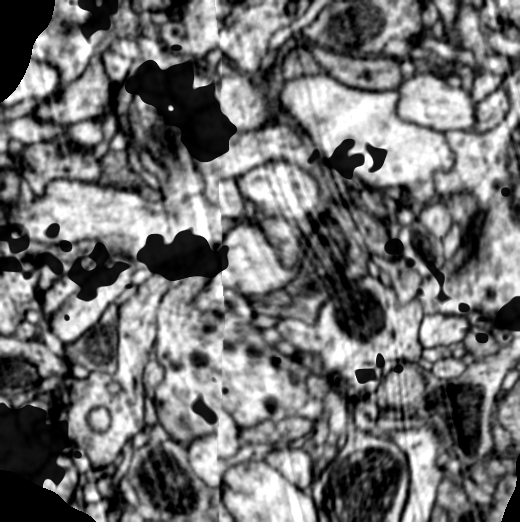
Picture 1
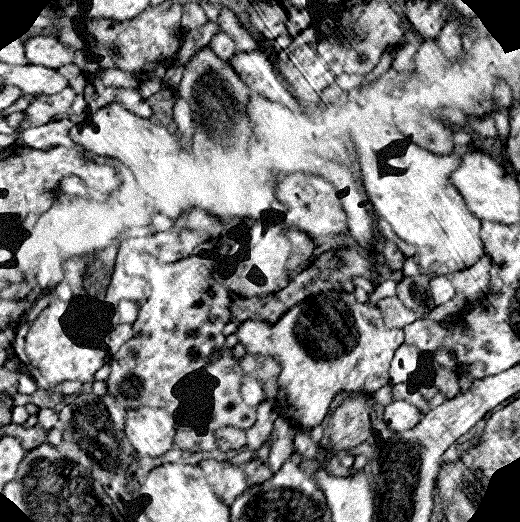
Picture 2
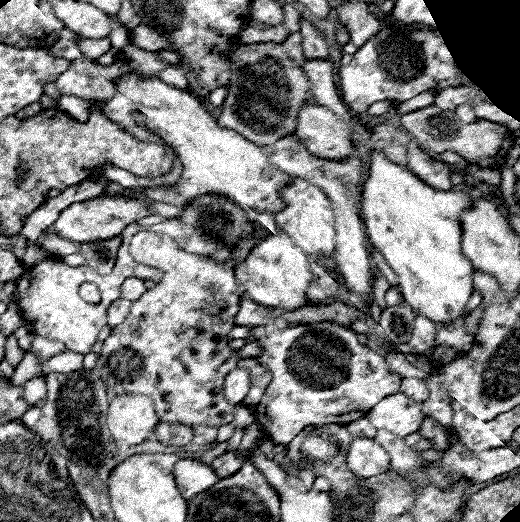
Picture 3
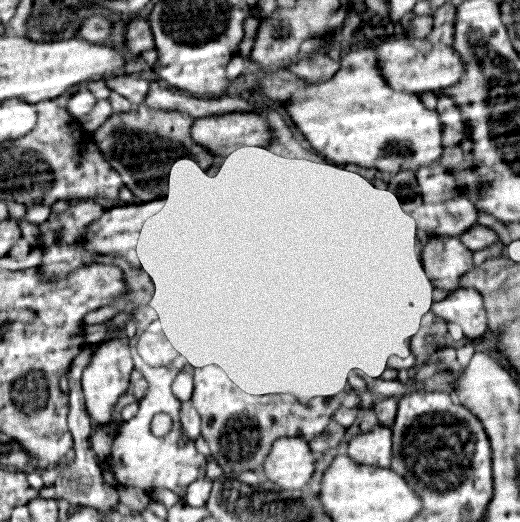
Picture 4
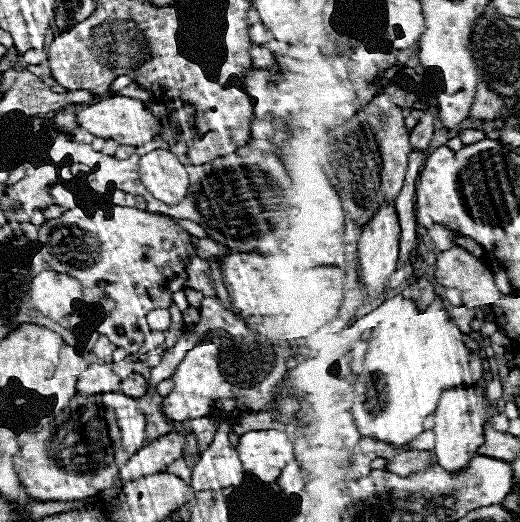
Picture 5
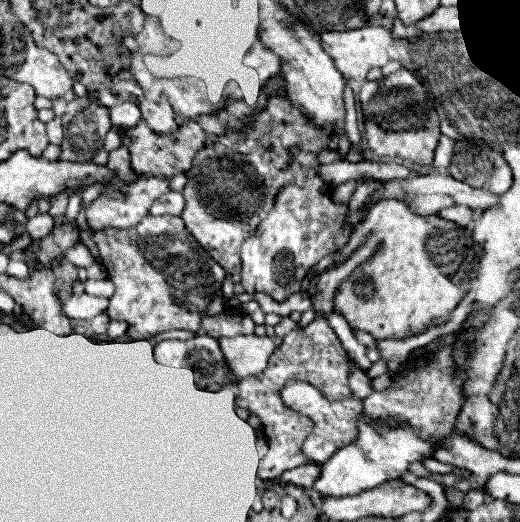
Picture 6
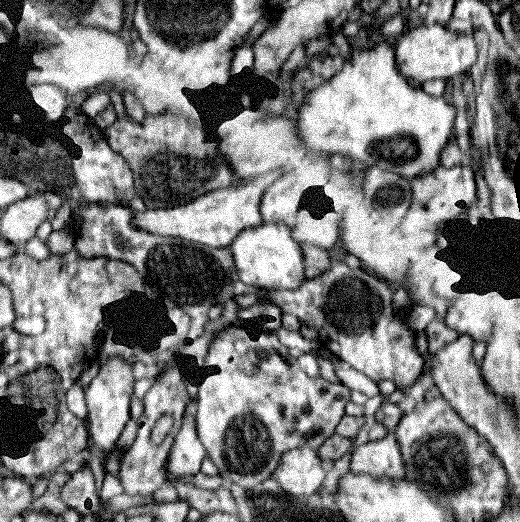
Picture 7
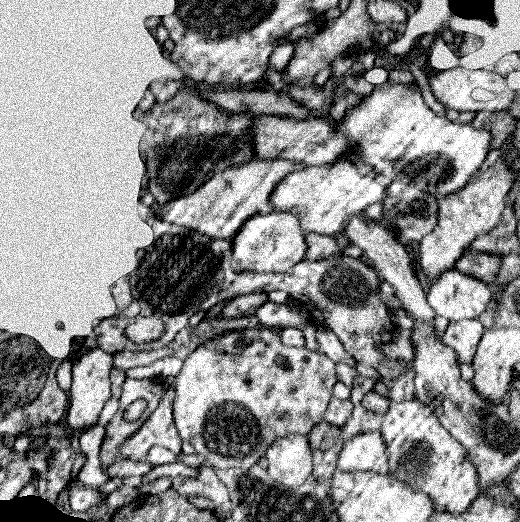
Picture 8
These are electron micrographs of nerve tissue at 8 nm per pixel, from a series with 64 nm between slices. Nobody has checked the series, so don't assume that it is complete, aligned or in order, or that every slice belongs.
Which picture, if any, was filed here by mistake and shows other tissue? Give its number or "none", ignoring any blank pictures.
6

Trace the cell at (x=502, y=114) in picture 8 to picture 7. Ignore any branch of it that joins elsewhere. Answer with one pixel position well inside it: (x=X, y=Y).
(x=463, y=90)

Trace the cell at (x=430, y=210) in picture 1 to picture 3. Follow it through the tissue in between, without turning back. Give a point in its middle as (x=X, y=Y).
(x=424, y=337)

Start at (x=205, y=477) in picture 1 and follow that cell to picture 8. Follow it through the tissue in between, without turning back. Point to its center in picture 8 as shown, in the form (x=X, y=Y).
(x=290, y=462)

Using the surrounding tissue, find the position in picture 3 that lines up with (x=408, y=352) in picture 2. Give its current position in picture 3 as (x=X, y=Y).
(x=397, y=402)

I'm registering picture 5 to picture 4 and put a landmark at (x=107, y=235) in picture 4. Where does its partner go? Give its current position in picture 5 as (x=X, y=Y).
(x=288, y=124)

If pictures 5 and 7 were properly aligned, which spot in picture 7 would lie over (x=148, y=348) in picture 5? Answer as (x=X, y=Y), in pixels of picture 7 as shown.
(x=345, y=382)

